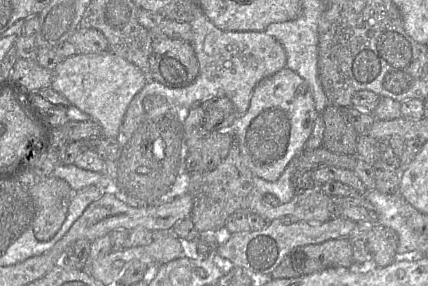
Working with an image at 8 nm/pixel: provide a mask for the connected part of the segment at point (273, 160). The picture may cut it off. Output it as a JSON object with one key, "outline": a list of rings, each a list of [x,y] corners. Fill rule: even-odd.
{"outline":[[[285,67],[257,84],[253,90],[248,111],[236,118],[229,131],[238,142],[242,160],[251,172],[266,181],[275,182],[287,166],[305,150],[306,142],[318,116],[320,114],[316,111],[315,102],[306,81]]]}

